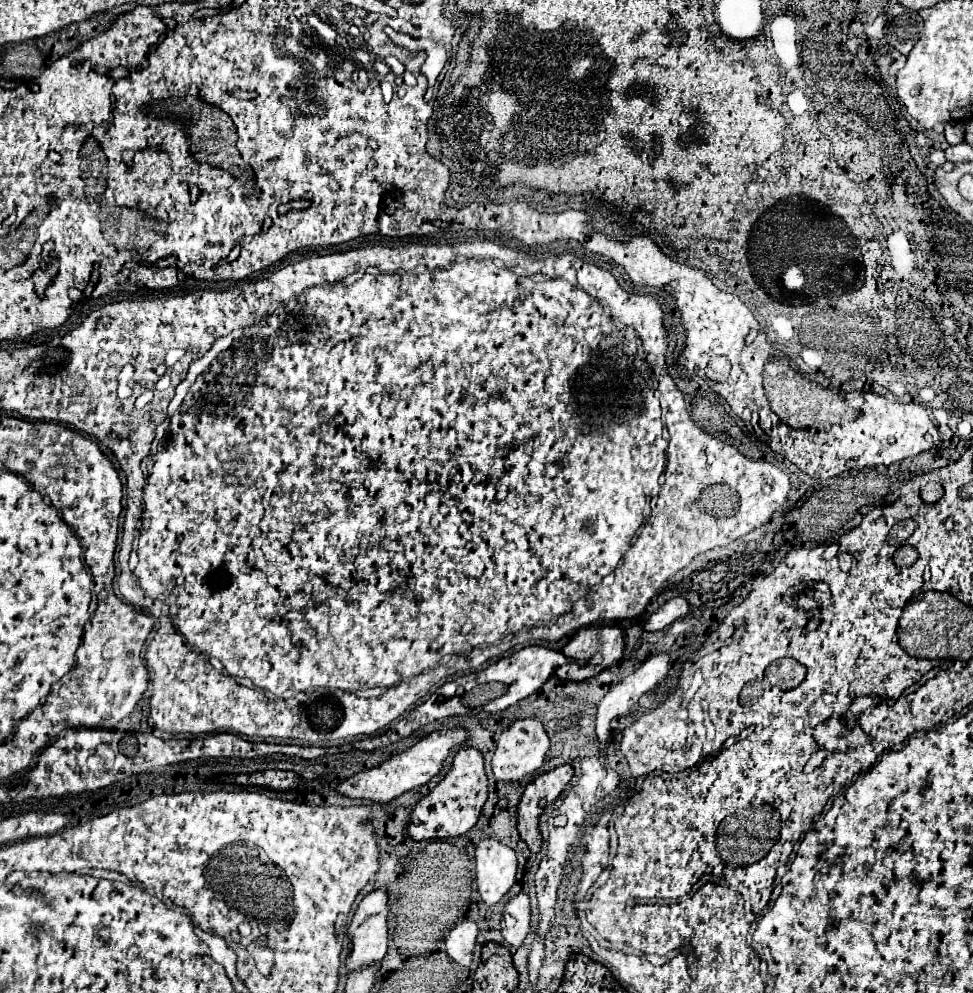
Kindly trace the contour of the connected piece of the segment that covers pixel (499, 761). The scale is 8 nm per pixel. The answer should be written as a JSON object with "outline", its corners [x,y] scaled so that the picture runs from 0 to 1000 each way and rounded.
{"outline":[[[550,723],[531,725],[511,745],[511,753],[509,753],[509,759],[507,759],[507,765],[505,765],[507,781],[511,785],[517,785],[517,788],[535,785],[538,781],[544,781],[558,771],[562,755],[564,755],[564,743],[562,743],[558,729]]]}

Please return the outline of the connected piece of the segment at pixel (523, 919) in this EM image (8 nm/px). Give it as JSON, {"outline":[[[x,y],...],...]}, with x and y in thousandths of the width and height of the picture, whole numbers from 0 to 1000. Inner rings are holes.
{"outline":[[[540,898],[531,900],[529,904],[519,908],[517,914],[517,926],[515,926],[515,941],[521,947],[521,951],[538,951],[542,939],[544,939],[544,902]]]}

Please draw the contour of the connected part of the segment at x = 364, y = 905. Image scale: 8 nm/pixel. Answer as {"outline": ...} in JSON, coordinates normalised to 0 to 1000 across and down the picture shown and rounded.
{"outline":[[[385,896],[367,912],[359,931],[357,981],[390,969],[398,961],[398,898]]]}

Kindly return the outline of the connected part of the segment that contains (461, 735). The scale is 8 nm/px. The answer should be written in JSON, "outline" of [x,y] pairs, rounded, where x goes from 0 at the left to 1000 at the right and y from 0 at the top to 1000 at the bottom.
{"outline":[[[459,735],[459,737],[445,737],[437,743],[433,743],[427,751],[414,755],[412,759],[396,765],[394,769],[381,773],[381,775],[373,775],[361,783],[350,785],[344,796],[350,802],[357,804],[371,804],[371,806],[381,806],[381,808],[390,808],[390,810],[398,810],[404,804],[412,802],[418,796],[431,794],[435,790],[439,790],[447,779],[451,779],[457,763],[476,749],[476,745],[480,743],[480,735]]]}

